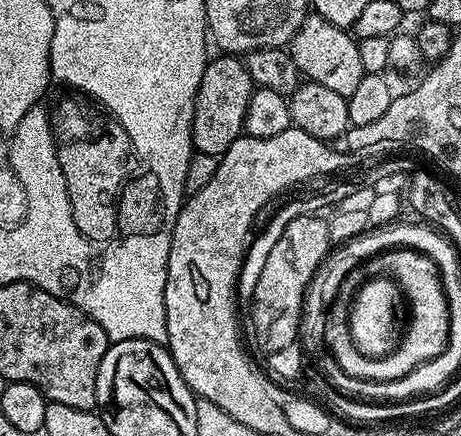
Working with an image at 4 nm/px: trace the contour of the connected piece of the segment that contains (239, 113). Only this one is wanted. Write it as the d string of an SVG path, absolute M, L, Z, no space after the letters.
M216 55L209 59L198 86L192 115L192 146L197 152L219 158L244 132L246 106L250 106L254 85L239 55Z

